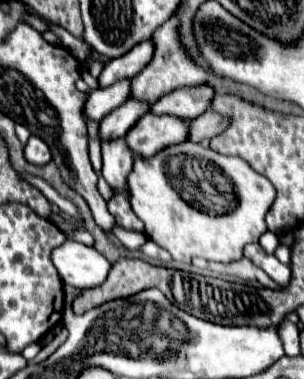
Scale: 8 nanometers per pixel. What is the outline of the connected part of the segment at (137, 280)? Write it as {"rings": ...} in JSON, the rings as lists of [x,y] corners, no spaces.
{"rings":[[[120,259],[118,263],[112,265],[106,281],[96,287],[96,289],[86,289],[82,295],[79,295],[72,304],[72,309],[75,314],[81,315],[110,301],[110,299],[118,299],[118,297],[130,297],[142,289],[148,289],[148,287],[158,287],[170,301],[176,303],[174,295],[172,295],[172,275],[174,275],[174,269],[168,269],[168,267],[161,267],[146,263],[146,261],[140,261],[140,259]]]}

